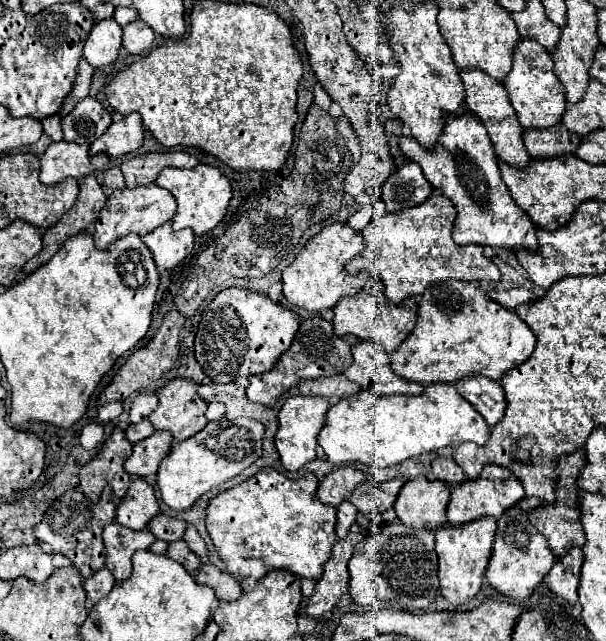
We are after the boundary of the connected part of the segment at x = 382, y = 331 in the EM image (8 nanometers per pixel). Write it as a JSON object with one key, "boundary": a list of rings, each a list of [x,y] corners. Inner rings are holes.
{"boundary":[[[381,282],[373,284],[371,288],[363,288],[359,294],[343,298],[335,308],[335,318],[333,318],[333,326],[335,326],[335,334],[337,336],[347,336],[353,334],[361,340],[369,340],[379,344],[387,354],[391,354],[393,350],[399,348],[399,344],[407,338],[407,334],[413,330],[415,322],[417,322],[417,302],[413,302],[413,298],[405,298],[399,306],[393,306],[391,302],[385,302],[385,296],[381,294]]]}

